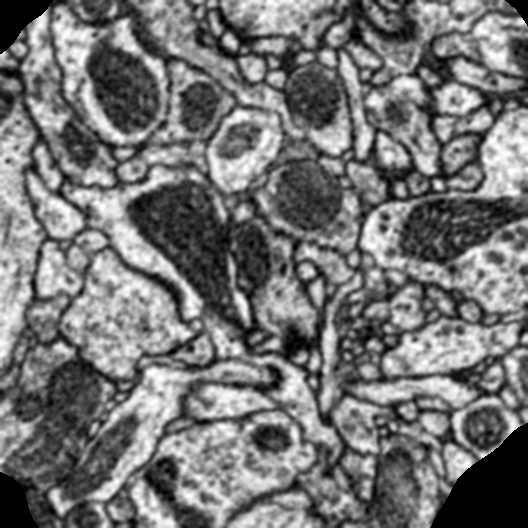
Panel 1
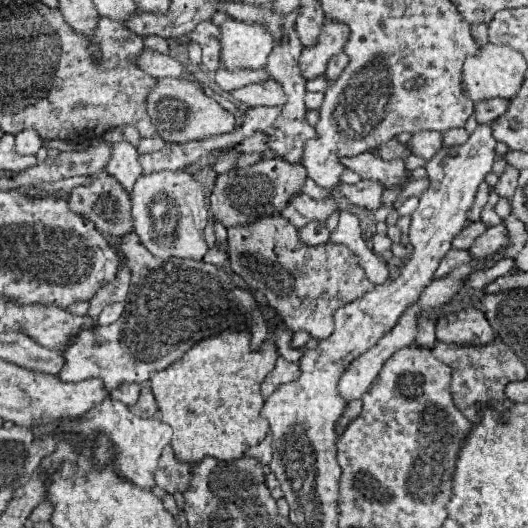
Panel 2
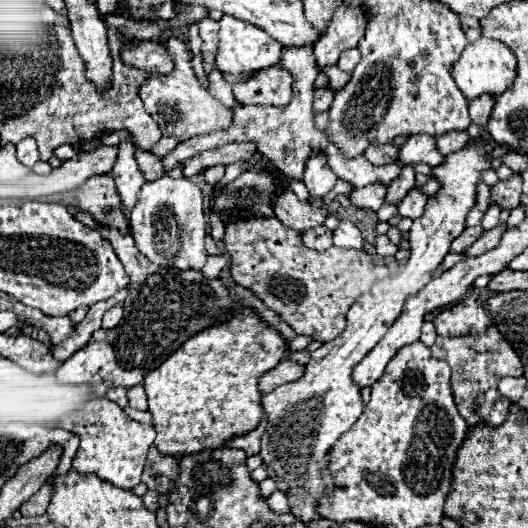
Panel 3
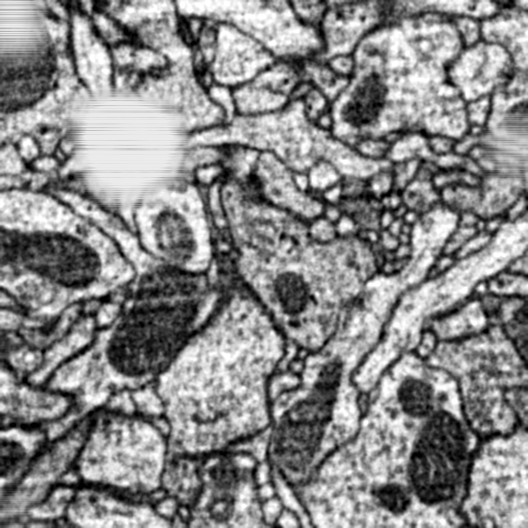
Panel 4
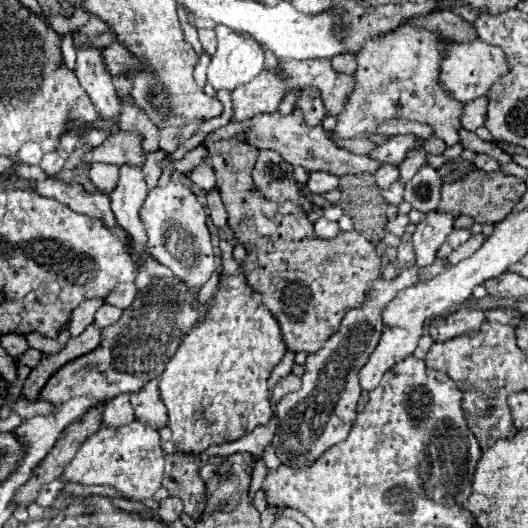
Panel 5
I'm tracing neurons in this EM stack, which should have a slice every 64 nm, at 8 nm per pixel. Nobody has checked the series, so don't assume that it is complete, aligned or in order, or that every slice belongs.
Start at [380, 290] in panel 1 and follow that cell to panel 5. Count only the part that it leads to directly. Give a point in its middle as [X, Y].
[388, 174]

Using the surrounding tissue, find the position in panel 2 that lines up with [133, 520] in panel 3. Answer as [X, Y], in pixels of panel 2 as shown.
[150, 525]

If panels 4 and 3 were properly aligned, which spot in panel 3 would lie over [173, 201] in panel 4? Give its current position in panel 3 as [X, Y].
[172, 206]

